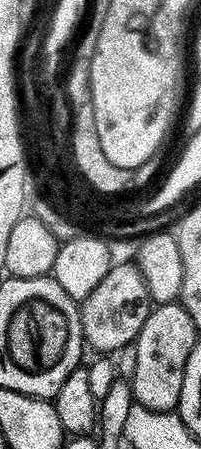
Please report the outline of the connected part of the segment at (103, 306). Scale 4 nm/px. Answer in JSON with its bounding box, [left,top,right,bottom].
[80,262,152,355]

